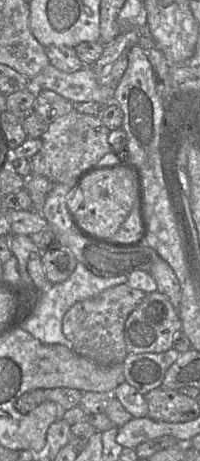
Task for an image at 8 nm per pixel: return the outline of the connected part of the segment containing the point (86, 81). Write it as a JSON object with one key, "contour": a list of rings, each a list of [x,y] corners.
{"contour":[[[50,63],[32,80],[34,89],[52,90],[72,103],[111,103],[116,86],[99,85],[91,66],[72,73],[63,72]]]}

